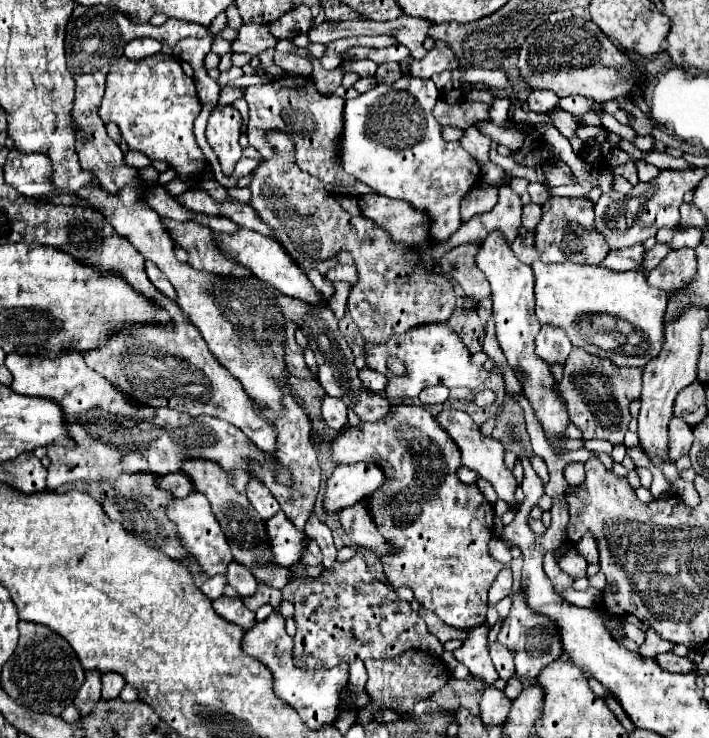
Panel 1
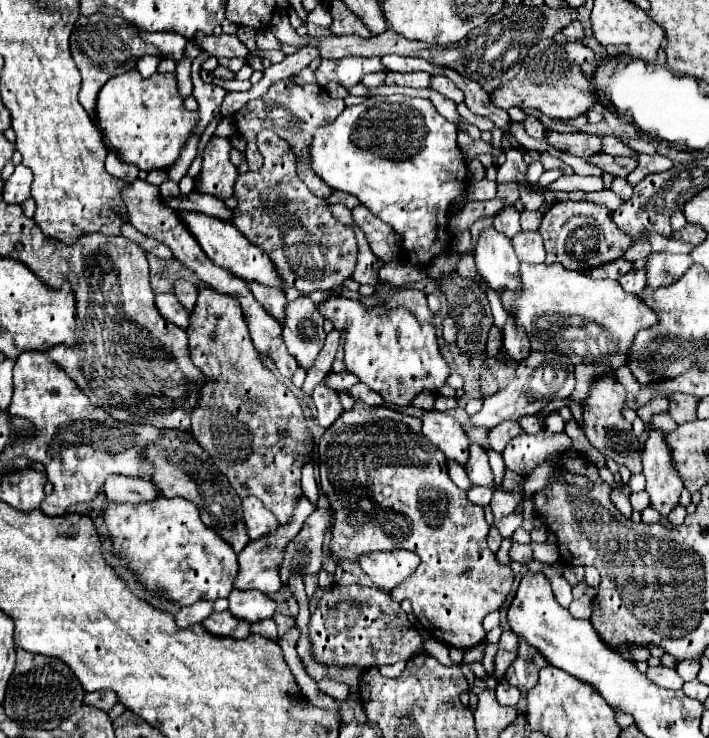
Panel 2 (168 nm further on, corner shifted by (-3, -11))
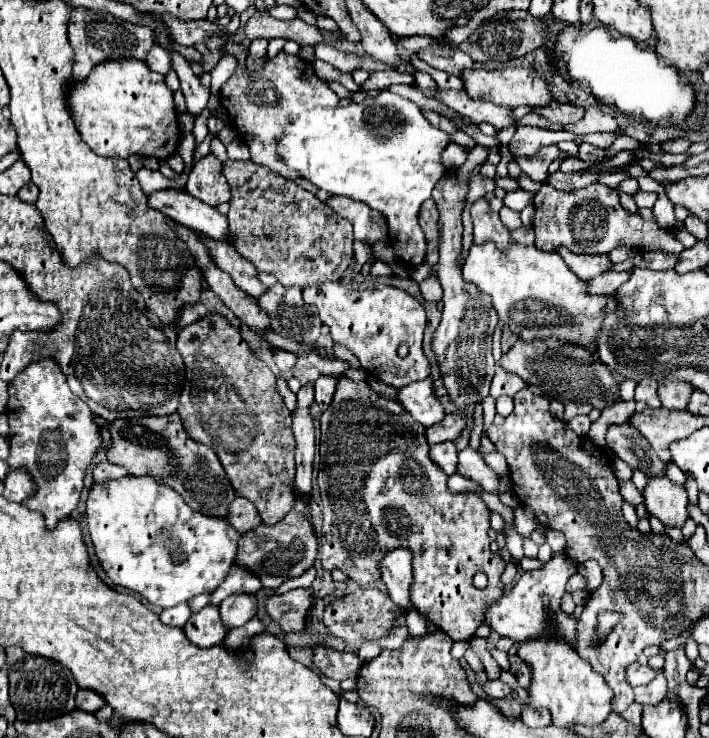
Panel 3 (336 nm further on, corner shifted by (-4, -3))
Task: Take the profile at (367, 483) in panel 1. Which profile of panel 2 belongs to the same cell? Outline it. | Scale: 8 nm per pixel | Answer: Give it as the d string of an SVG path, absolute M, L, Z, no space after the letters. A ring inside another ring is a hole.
M315 509L309 519L305 521L299 535L287 545L285 559L281 563L281 581L287 585L287 579L293 573L317 573L321 569L321 545L325 539L325 533L331 529L333 511L327 509Z

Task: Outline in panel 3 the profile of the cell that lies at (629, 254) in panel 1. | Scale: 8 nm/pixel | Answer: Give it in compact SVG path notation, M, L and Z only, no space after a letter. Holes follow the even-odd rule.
M560 247L560 251L556 251L556 253L564 259L568 269L584 281L598 277L604 273L604 269L612 267L612 263L608 261L608 255L576 255L576 253L568 251L566 247Z

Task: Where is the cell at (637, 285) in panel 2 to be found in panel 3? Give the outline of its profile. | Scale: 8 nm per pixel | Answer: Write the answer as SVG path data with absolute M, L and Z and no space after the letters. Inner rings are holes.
M622 271L622 273L604 273L598 275L596 279L588 281L588 293L590 295L610 295L614 293L626 279L630 277L630 273Z

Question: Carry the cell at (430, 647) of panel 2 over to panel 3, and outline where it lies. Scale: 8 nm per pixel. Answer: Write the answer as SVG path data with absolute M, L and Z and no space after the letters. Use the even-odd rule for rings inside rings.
M408 611L406 613L406 623L408 623L408 631L410 635L416 635L416 637L422 637L426 635L426 619L418 613L418 611Z

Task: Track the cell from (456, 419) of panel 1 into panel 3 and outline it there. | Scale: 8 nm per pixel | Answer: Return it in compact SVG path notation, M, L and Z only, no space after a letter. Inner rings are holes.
M424 379L418 383L410 383L408 387L398 389L396 399L400 405L424 427L430 427L444 419L444 407L434 395L433 379Z

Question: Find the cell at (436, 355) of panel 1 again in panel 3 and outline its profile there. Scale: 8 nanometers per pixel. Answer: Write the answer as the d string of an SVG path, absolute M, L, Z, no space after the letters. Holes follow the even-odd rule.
M316 283L302 289L304 303L316 305L318 317L330 327L334 341L346 345L362 369L372 377L404 387L430 375L428 359L422 353L422 333L426 329L426 313L418 299L402 289L384 283ZM406 349L406 353L402 353Z

